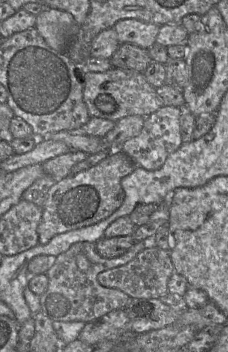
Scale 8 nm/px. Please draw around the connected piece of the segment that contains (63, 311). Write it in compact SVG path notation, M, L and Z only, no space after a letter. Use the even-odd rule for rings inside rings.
M154 237L153 239L136 241L125 254L115 258L102 257L97 252L95 243L74 243L67 251L56 256L54 264L46 272L49 280L48 287L39 296L42 312L52 321L89 323L111 311L125 309L132 298L119 289L104 287L99 283L97 276L103 271L123 266L132 261L145 247L157 247L154 243ZM78 254L84 254L88 258L90 268L87 271L81 271L78 268L76 263Z

